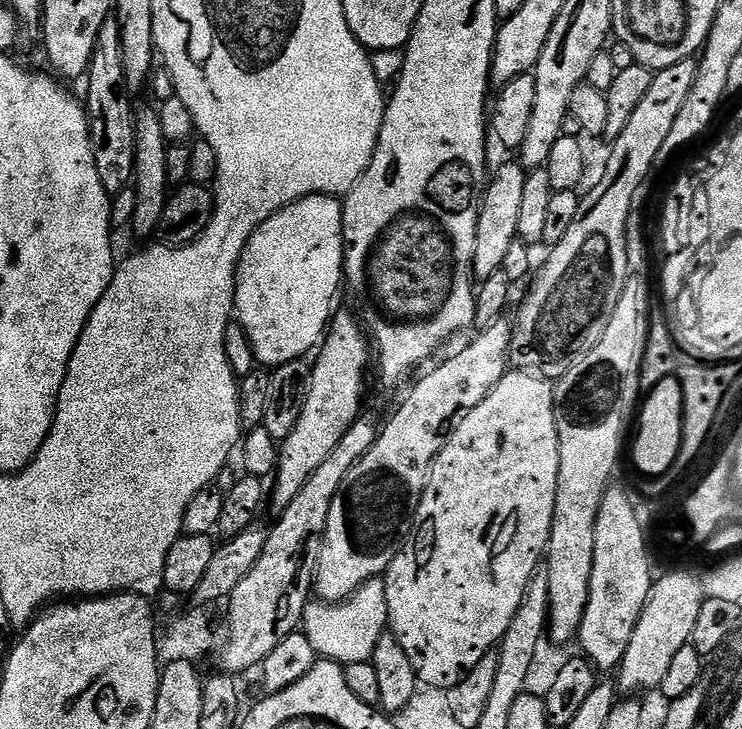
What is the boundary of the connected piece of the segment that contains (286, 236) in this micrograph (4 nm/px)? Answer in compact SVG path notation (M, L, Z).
M307 196L266 218L246 242L236 268L234 320L248 335L257 365L275 370L286 362L304 360L307 352L311 353L323 341L334 315L332 303L344 278L343 213L341 201L335 196Z

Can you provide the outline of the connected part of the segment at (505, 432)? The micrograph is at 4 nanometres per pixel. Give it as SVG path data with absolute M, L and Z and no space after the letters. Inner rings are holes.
M519 370L505 372L498 386L494 386L494 390L486 394L481 404L464 413L451 429L442 450L436 455L436 460L428 472L428 484L412 518L408 539L404 541L404 547L382 577L386 586L386 610L390 635L398 638L398 646L406 650L406 658L410 658L410 666L414 666L414 674L421 685L445 690L452 688L458 682L462 682L462 678L466 678L466 674L470 674L470 670L474 670L474 666L478 666L478 662L482 662L485 654L493 651L506 634L506 626L510 626L510 621L514 618L519 603L522 602L522 594L526 594L526 586L537 568L541 567L548 550L548 539L554 522L554 498L558 486L559 465L560 447L558 426L554 418L554 388L544 377L535 376L532 372Z

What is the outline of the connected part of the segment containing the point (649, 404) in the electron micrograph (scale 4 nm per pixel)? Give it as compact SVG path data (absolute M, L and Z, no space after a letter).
M676 376L666 378L643 397L638 408L636 437L632 440L632 464L647 478L664 478L671 468L677 467L676 459L682 446L682 418L684 399L682 386Z

